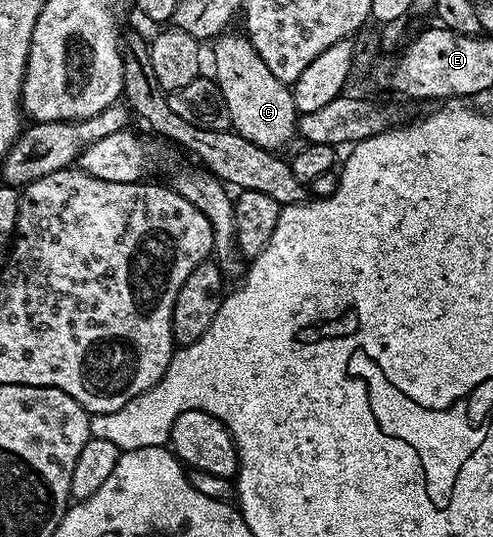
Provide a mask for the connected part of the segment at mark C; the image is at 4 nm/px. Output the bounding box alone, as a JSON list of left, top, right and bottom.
[211,34,298,150]

